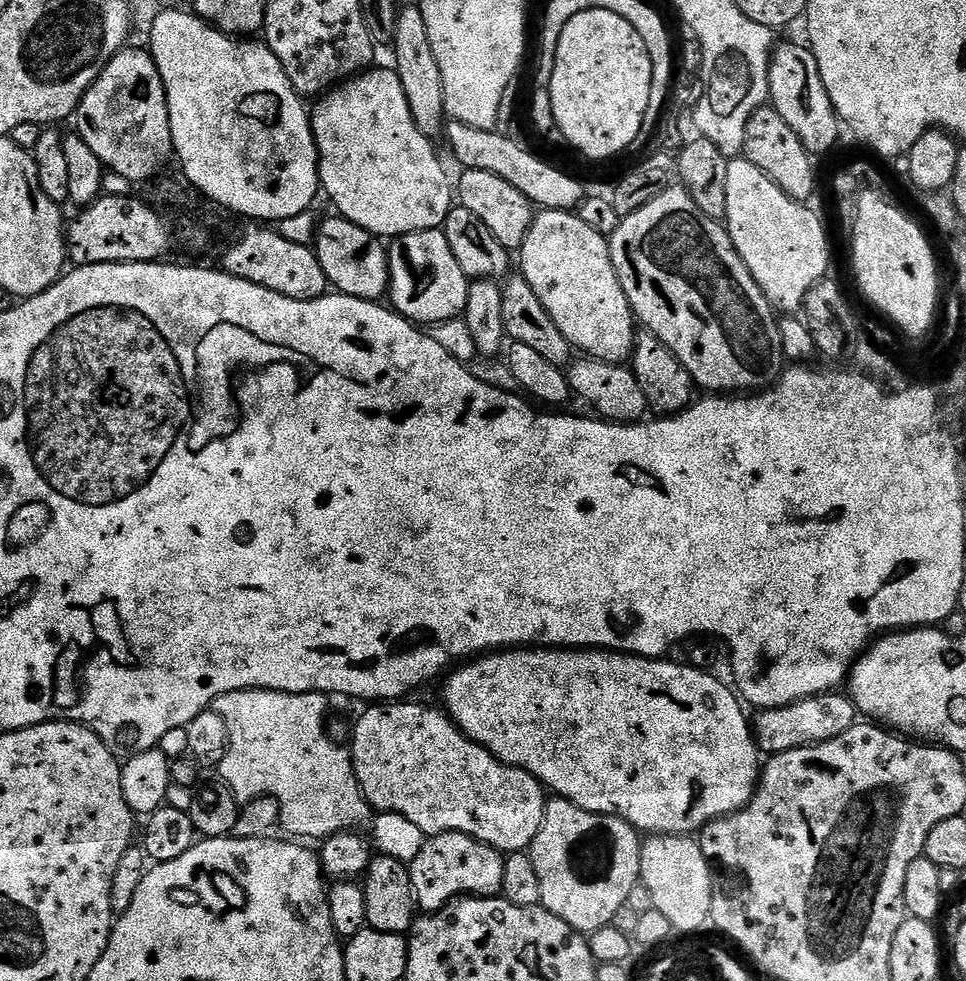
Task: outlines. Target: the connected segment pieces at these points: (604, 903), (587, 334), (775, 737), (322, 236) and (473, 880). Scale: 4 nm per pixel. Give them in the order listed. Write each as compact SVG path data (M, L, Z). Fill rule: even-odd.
M552 798L545 803L544 821L534 838L530 855L538 882L542 885L540 904L550 914L562 918L576 932L591 934L599 928L609 927L615 921L618 910L629 903L628 900L640 879L641 833L618 816L599 816L590 810L582 810L569 800Z
M544 210L533 219L532 228L526 234L518 256L519 275L523 276L526 282L530 282L530 290L538 294L538 302L546 306L546 314L550 314L554 326L562 330L562 334L571 342L577 353L611 364L624 364L631 357L632 349L636 347L638 321L632 315L632 307L622 290L622 282L618 282L606 237L594 234L594 230L590 230L590 226L586 226L586 222L582 222L582 218L575 211Z
M801 702L757 711L754 716L754 735L761 753L775 754L814 746L818 742L830 742L830 738L838 738L838 734L846 734L846 730L850 730L858 723L855 704L820 703L824 702Z
M332 214L329 220L321 219L316 230L314 251L318 262L322 262L322 270L326 270L329 285L339 295L377 302L387 297L388 253L385 245L371 232L362 230L362 226L345 220L339 214Z
M443 832L425 839L418 858L414 858L408 873L414 886L414 894L419 911L424 914L437 912L445 908L451 900L462 896L482 896L492 898L502 886L502 866L504 856L461 832Z

